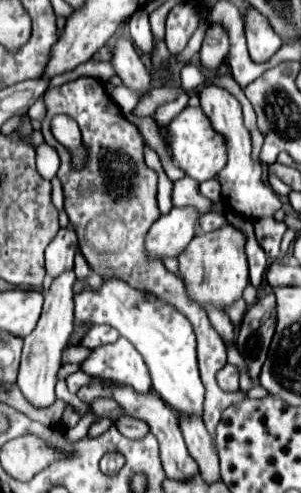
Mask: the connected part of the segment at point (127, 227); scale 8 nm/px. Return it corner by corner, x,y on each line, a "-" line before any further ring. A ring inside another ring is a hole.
79,77
59,87
51,87
49,91
45,91
45,103
47,103
47,115
43,119
43,135
45,135
45,141
51,147
55,147
61,157
61,167
57,171
57,177
61,179
61,185
63,185
65,211
69,215
73,229
77,231
79,249
83,257
87,259
89,267
97,275
121,277
123,281
129,281
129,285
133,285
135,289
155,295
167,305
173,305
191,321
197,335
197,361
199,361
201,381
207,389
203,423
207,431
215,437
215,427
221,419
221,413
229,405
243,401
245,395
241,391
225,393
215,381
215,373
227,363
227,355
225,355
225,343
209,323
207,313
199,305
193,305
193,301
189,301
189,295
185,293
185,285
177,275
169,273
161,263
147,263
143,241
149,227
159,219
161,213
157,207
157,173
145,165
143,139
137,127
123,117
121,109
117,109
117,105
109,97
105,85
93,77
-
59,113
73,117
79,123
79,129
83,133
83,143
89,147
89,161
87,161
87,167
81,171
71,169
69,151
63,149
63,145
57,143
55,137
51,135
51,129
49,129
51,119

